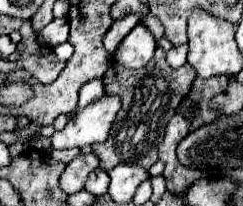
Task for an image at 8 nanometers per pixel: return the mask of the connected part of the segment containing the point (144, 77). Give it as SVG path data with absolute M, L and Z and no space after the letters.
M160 47L156 49L156 55L148 63L148 67L142 67L138 71L114 63L104 75L104 93L118 95L122 101L122 107L112 129L112 135L118 137L110 137L104 143L100 143L100 151L96 151L100 167L104 171L110 171L120 163L134 163L144 169L150 169L158 161L156 149L158 143L162 141L164 127L174 115L180 101L184 99L184 95L190 91L194 77L196 73L188 63L182 65L180 69L170 69L170 65L166 63L166 53Z

